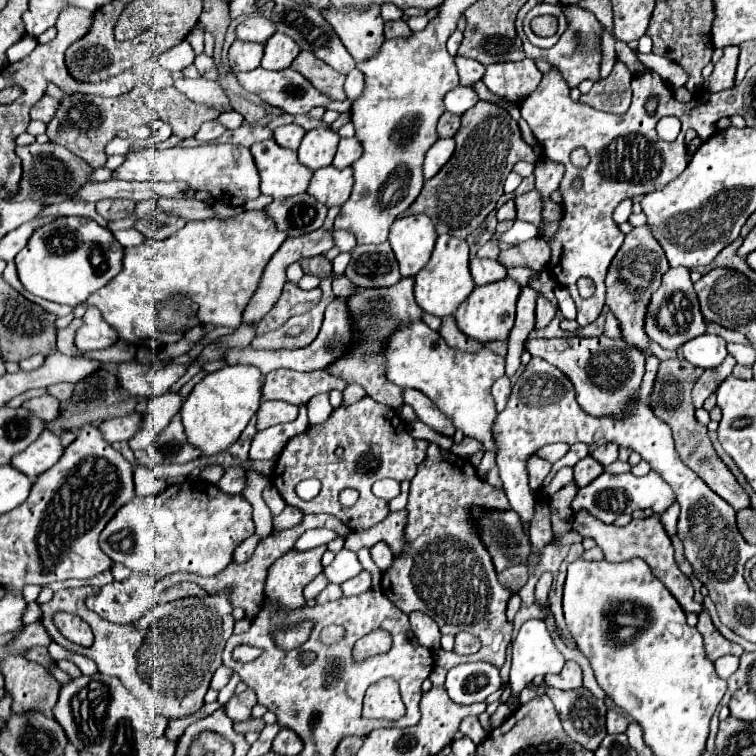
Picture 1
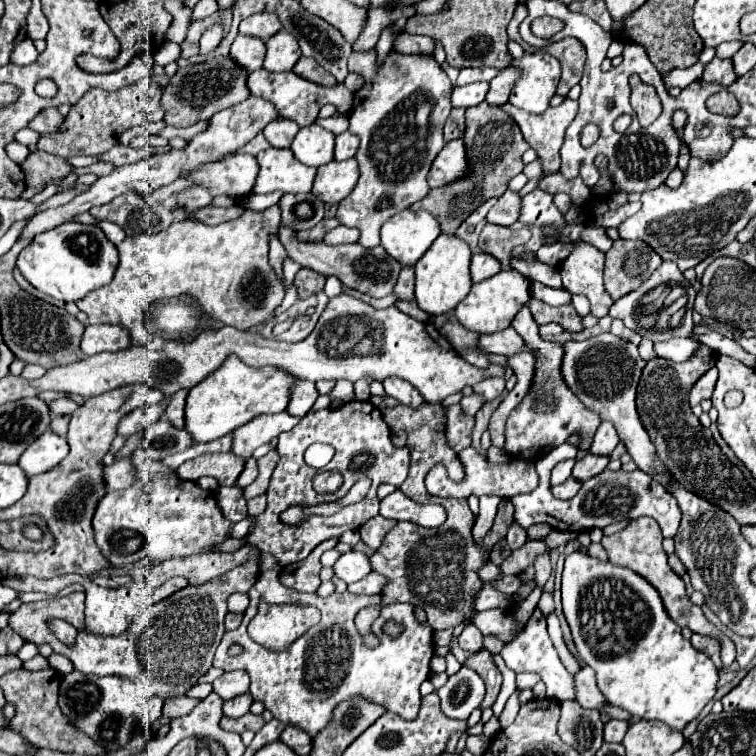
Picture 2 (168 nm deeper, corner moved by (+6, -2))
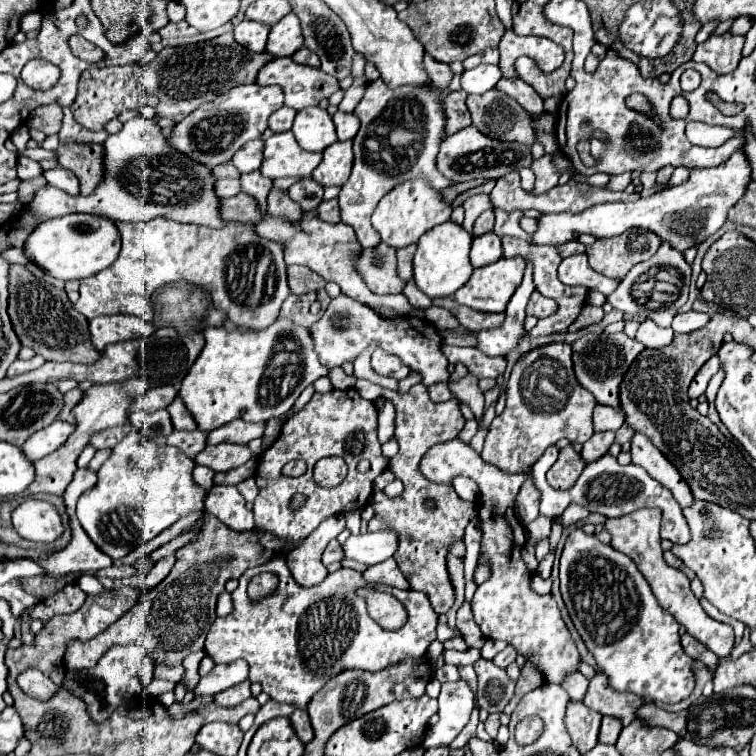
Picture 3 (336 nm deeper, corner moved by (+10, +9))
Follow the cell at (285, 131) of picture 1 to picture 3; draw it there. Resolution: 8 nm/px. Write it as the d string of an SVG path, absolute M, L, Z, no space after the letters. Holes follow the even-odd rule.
M280 107L276 113L270 115L268 127L272 129L272 133L284 133L284 131L290 131L294 117L296 117L296 111L294 111L294 109L290 109L290 107Z

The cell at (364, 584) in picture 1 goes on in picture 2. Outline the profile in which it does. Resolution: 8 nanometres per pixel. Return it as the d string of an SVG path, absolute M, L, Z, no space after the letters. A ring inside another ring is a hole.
M372 572L370 576L366 576L366 578L358 580L358 582L348 584L348 590L354 592L354 594L380 594L386 584L388 582L386 582L386 578L382 574Z

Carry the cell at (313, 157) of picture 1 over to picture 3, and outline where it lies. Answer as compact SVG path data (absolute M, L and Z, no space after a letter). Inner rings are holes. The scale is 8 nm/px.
M306 107L298 111L292 125L292 133L298 145L306 151L324 151L336 141L332 117L320 107Z

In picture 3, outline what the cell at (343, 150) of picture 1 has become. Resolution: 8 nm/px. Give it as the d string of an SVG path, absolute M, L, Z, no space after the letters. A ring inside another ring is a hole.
M338 111L334 117L334 125L336 125L336 133L338 133L338 141L348 141L358 133L360 121L358 117L354 117L352 113L342 113Z

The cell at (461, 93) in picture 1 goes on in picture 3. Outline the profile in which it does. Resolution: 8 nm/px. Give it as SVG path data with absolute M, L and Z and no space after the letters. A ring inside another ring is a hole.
M478 65L478 67L462 73L460 87L466 93L482 95L488 89L492 89L500 77L502 77L502 71L498 65Z

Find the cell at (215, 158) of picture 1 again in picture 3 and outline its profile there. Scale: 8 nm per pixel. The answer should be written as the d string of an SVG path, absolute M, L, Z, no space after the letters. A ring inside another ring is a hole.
M254 139L250 143L244 143L232 157L232 165L240 171L240 173L252 173L260 167L262 163L262 149L264 143L260 139Z

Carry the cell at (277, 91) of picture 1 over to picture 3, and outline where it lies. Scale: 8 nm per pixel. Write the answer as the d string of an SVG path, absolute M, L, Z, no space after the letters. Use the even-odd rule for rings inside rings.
M272 59L260 71L256 83L280 85L284 89L284 105L298 111L318 105L322 97L340 91L340 81L322 69L306 67L288 59ZM290 101L290 103L288 103ZM294 101L294 103L292 103Z

